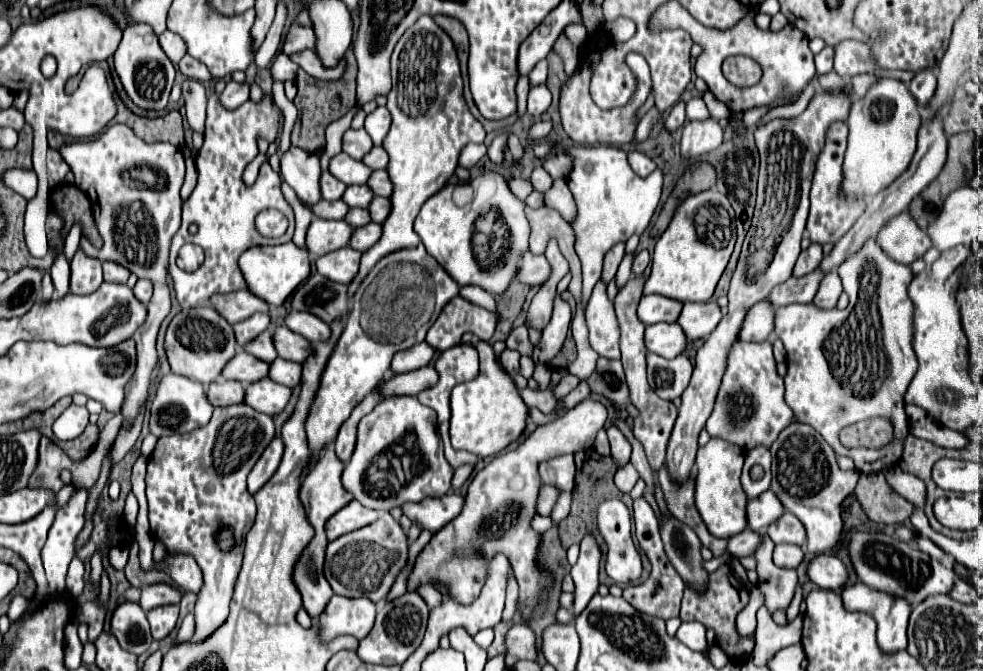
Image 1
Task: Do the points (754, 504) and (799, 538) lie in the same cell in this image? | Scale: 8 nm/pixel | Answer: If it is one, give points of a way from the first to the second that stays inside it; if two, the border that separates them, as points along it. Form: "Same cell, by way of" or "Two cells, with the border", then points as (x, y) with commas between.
Two cells, with the border (766, 530), (768, 530), (768, 528), (775, 521), (778, 521), (786, 512)

